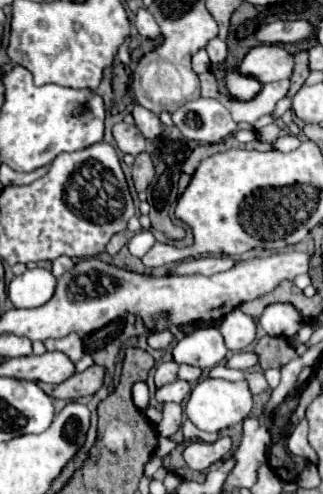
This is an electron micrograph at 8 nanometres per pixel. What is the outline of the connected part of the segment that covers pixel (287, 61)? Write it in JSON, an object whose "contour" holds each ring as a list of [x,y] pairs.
{"contour":[[[260,45],[250,49],[238,69],[244,75],[256,77],[262,85],[280,79],[290,79],[294,69],[294,55],[290,55],[280,45]]]}

